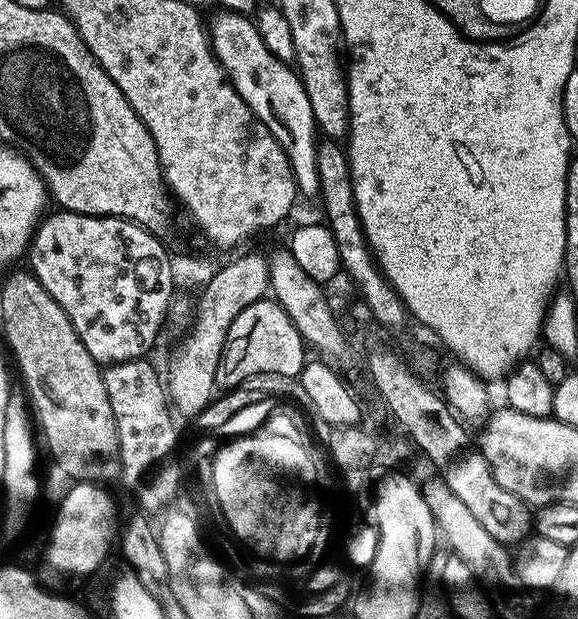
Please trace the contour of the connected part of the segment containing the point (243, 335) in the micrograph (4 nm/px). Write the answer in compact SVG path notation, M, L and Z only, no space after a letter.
M266 297L247 305L235 321L231 321L231 329L227 329L227 337L223 345L223 353L219 357L219 369L215 369L215 381L218 388L232 387L237 389L241 382L255 373L277 373L284 377L300 376L307 362L307 344L295 329L291 317L272 298Z

